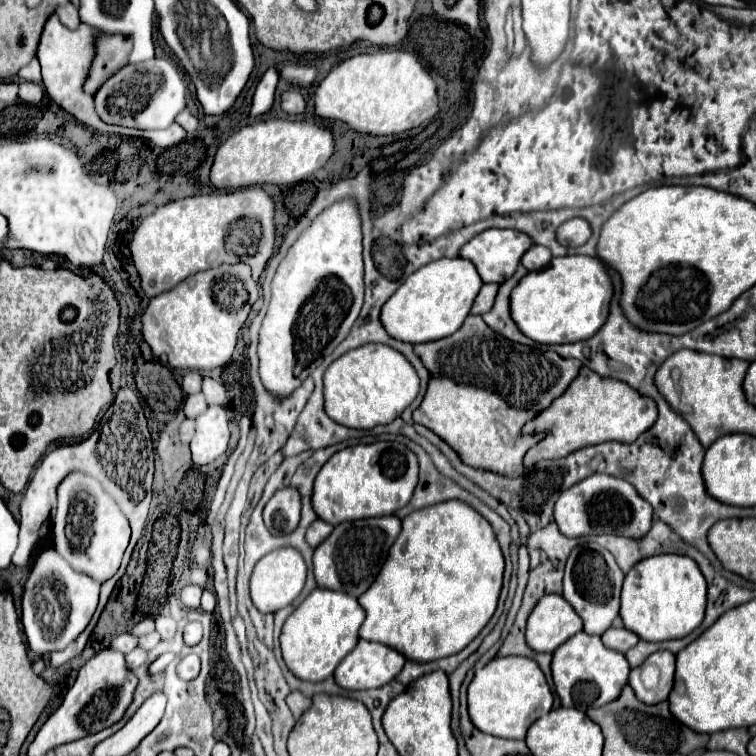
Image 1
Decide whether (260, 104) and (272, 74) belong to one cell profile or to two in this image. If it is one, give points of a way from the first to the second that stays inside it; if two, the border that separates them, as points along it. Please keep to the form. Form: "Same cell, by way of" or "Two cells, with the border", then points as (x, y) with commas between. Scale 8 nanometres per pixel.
Same cell, by way of (265, 95)

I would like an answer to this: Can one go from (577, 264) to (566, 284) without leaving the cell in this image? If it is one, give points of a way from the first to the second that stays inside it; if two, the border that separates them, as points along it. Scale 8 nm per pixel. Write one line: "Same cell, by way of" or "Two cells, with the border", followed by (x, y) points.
Same cell, by way of (575, 275)

